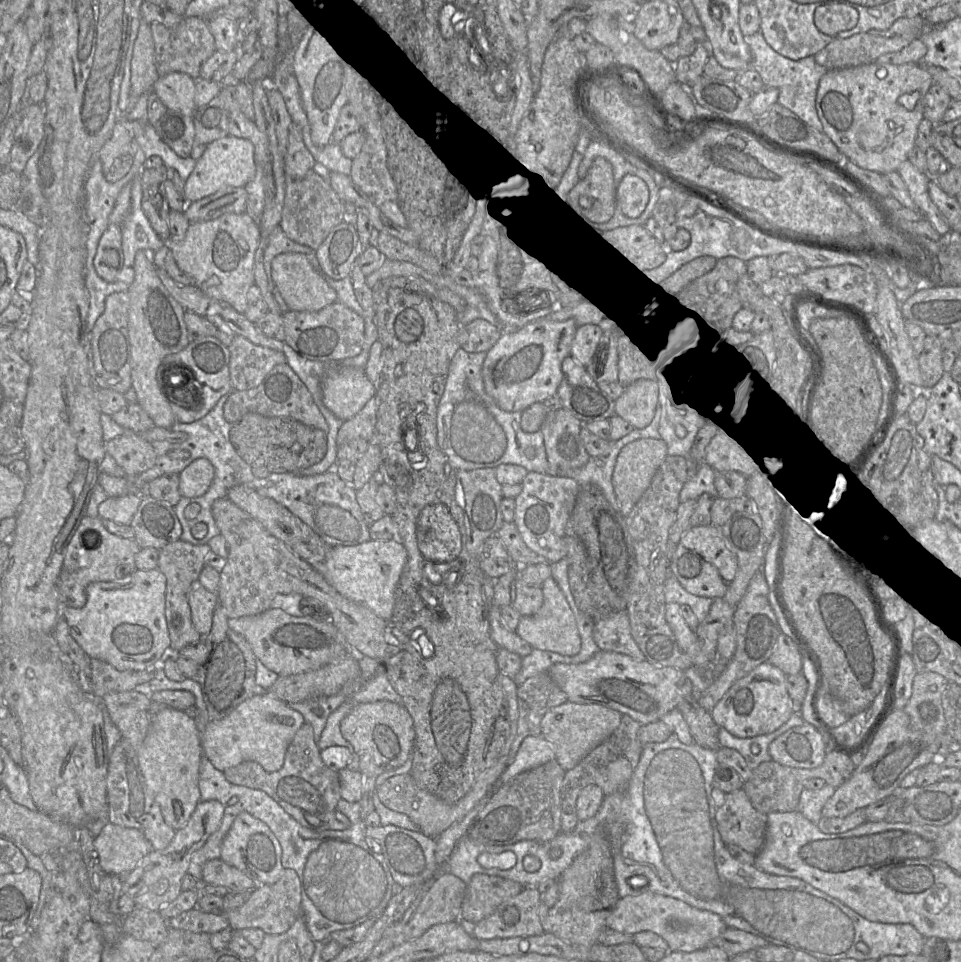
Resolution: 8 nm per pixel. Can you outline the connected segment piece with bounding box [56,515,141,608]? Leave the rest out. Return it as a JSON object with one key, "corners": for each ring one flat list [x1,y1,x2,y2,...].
{"corners":[[85,515,66,547,56,581,62,607,83,607,87,601,86,587,90,583,119,580,135,571,135,555,140,549,134,538,123,538,109,532,99,516]]}

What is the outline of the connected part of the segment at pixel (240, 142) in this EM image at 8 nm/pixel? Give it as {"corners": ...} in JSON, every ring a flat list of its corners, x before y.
{"corners":[[227,135,210,143,184,182,188,203,205,198,224,187,244,187,255,176,254,146,244,138]]}

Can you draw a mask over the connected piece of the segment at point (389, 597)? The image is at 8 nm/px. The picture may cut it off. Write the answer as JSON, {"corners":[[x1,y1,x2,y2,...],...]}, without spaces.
{"corners":[[398,539,369,540,353,546,333,546,322,563,322,576,342,596,362,604,376,616,389,621,394,608,394,591,407,552]]}

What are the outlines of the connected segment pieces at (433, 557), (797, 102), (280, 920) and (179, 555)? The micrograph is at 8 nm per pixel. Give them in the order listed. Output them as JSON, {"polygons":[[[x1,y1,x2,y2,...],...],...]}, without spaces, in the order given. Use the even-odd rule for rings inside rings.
{"polygons":[[[442,503,426,506,417,522,418,547,429,562,450,563,463,549,460,529]],[[760,31,752,36,744,36,744,41,751,51,750,68,759,73,764,88,778,89,777,104,794,113,813,129,822,132,823,125,817,115,815,102,819,81,828,70,817,64,812,56,793,61,778,54,767,44]],[[282,869,279,879,266,885,257,885,246,902,233,910,222,912,232,931,247,928,261,929,265,934,286,932,301,916,301,886,294,870]],[[182,539,170,542,159,549,157,568,166,577,165,618,170,637,170,648,173,652,178,652,184,646,203,638,192,623,188,592,191,584,198,579,205,565,205,557,210,550,208,543,197,545]]]}

